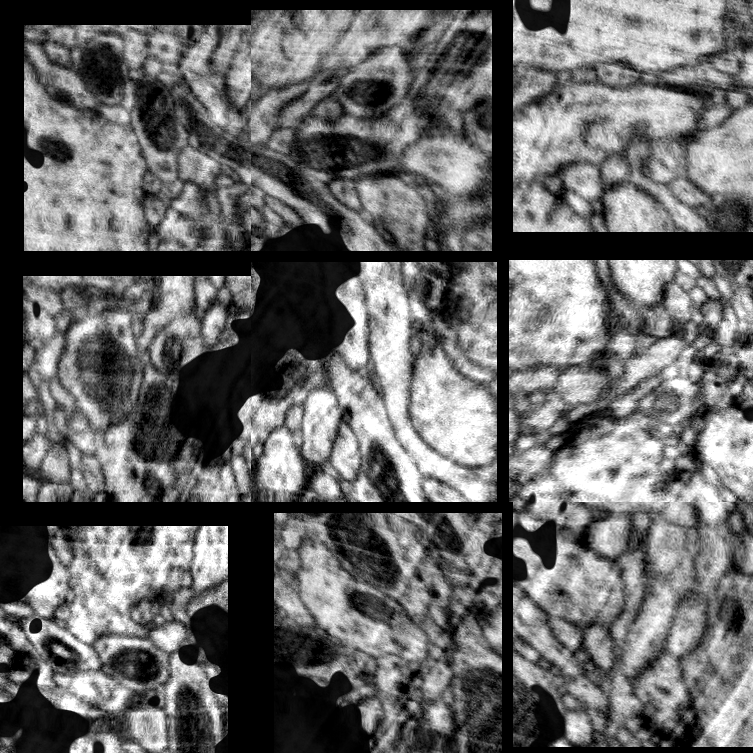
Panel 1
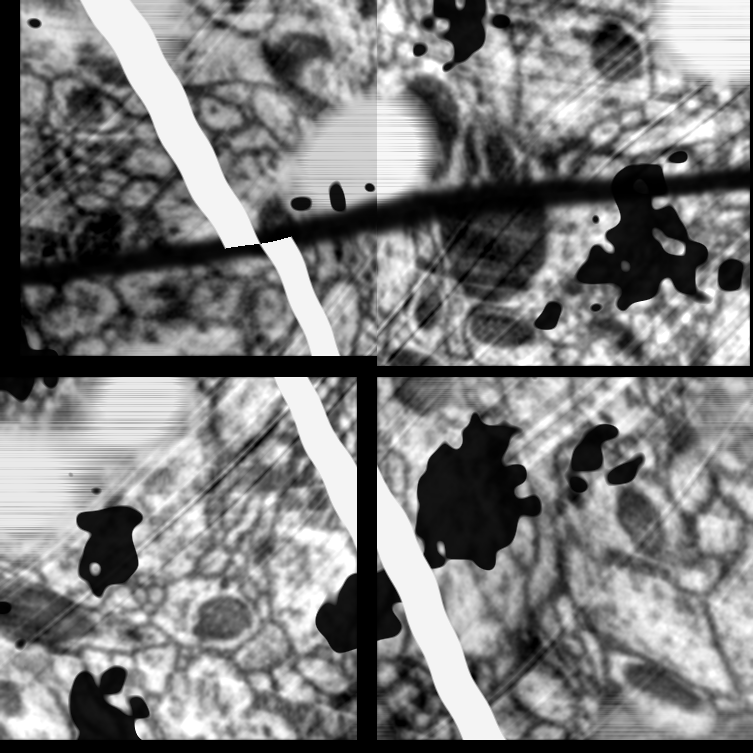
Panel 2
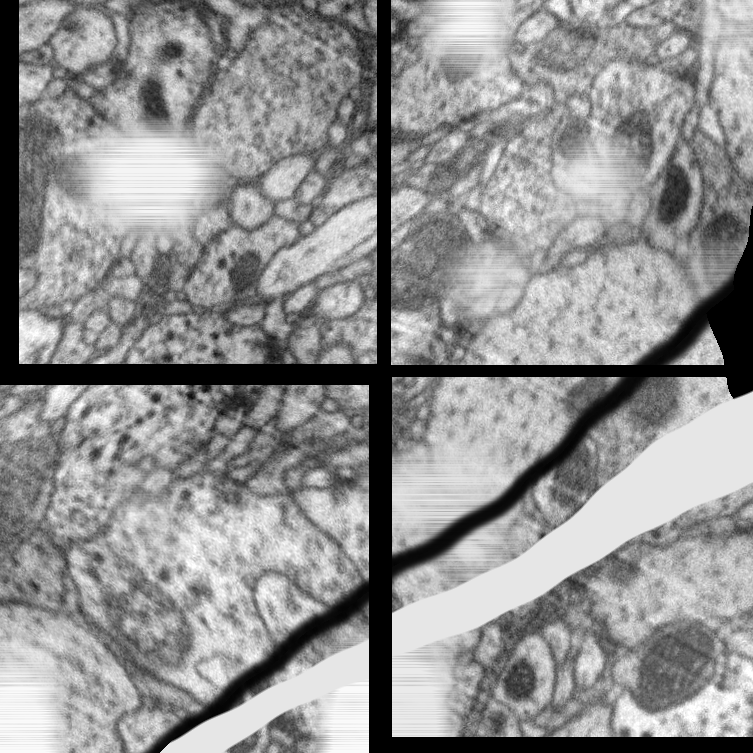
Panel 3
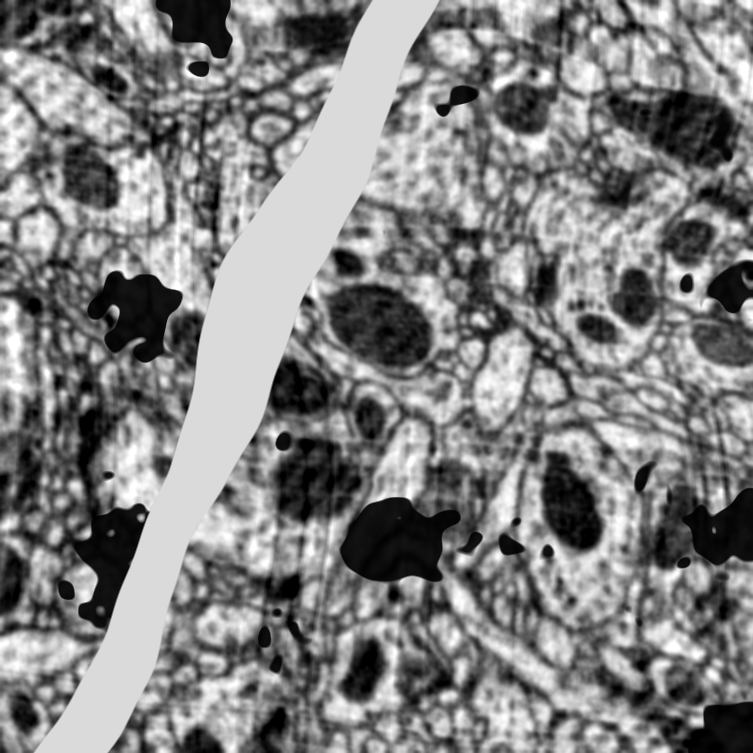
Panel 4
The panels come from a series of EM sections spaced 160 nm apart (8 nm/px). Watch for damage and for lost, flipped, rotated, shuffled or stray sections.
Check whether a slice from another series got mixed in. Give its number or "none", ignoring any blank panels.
3

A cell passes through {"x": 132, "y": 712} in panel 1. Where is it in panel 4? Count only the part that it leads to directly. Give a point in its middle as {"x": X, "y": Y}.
{"x": 580, "y": 73}

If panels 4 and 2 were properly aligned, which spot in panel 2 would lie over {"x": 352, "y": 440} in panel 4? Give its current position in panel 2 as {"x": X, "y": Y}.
{"x": 449, "y": 279}

